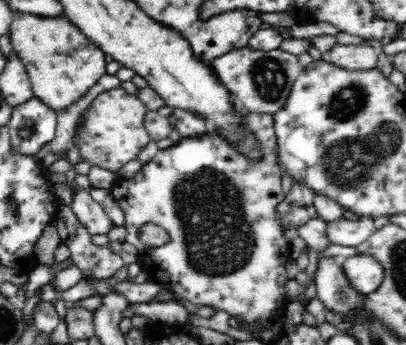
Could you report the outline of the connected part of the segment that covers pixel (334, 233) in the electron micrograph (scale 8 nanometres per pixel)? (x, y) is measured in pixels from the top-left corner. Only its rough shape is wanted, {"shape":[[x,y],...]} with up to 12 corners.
{"shape":[[341,217],[328,225],[332,244],[355,246],[376,232],[375,218]]}

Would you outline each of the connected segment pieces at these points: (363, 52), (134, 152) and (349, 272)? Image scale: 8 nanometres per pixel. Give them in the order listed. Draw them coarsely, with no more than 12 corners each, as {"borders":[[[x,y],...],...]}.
{"borders":[[[340,44],[321,59],[349,70],[376,68],[370,44]],[[102,92],[76,130],[84,161],[117,172],[153,140],[144,102]],[[358,253],[343,263],[350,283],[362,294],[376,292],[384,267]]]}

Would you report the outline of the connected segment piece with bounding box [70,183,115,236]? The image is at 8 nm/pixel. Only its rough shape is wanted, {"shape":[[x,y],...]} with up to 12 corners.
{"shape":[[85,189],[76,191],[71,210],[91,236],[108,236],[114,222]]}

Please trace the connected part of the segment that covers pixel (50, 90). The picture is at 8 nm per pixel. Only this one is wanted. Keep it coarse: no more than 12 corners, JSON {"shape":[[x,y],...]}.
{"shape":[[13,11],[13,50],[56,113],[107,73],[66,15]]}

